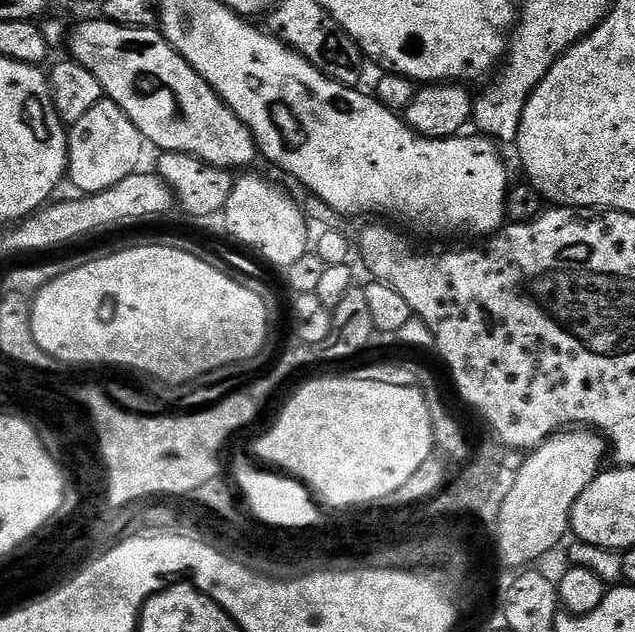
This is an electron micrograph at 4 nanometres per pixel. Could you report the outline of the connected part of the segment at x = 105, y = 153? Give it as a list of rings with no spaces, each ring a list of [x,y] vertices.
[[[107,100],[94,104],[94,108],[90,108],[90,112],[86,112],[86,116],[82,116],[82,120],[78,120],[78,124],[74,124],[68,130],[68,173],[67,177],[72,178],[72,182],[77,186],[81,195],[97,194],[106,188],[114,188],[114,184],[118,184],[118,180],[126,180],[126,176],[137,173],[140,157],[144,154],[144,146],[146,147],[146,139],[138,132],[138,128],[130,120],[130,116],[126,116],[126,112],[122,112],[122,108],[118,108],[118,104]]]

